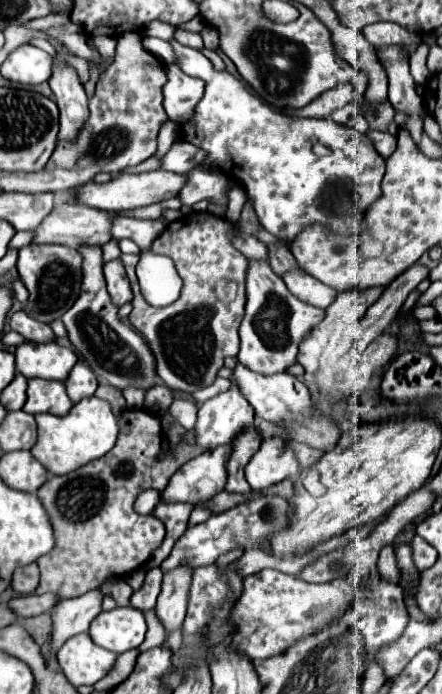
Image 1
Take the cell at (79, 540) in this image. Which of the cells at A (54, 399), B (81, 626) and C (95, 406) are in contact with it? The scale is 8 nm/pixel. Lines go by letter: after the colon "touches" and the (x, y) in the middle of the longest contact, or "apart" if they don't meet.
A: apart
B: touches (79, 595)
C: touches (94, 458)

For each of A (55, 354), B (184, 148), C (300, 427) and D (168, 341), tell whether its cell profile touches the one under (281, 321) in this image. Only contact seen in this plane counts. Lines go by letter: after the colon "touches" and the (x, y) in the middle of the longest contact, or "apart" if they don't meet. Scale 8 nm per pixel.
A: apart
B: apart
C: touches (259, 372)
D: touches (244, 308)

